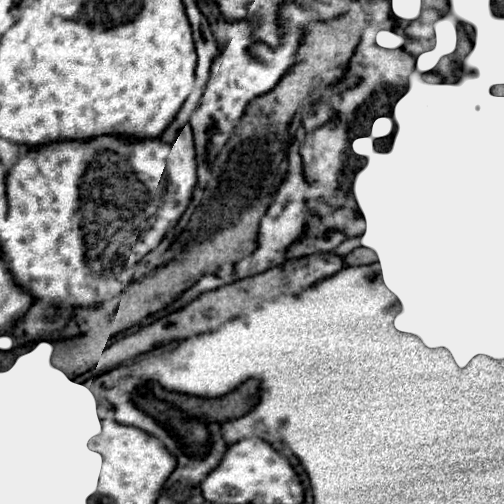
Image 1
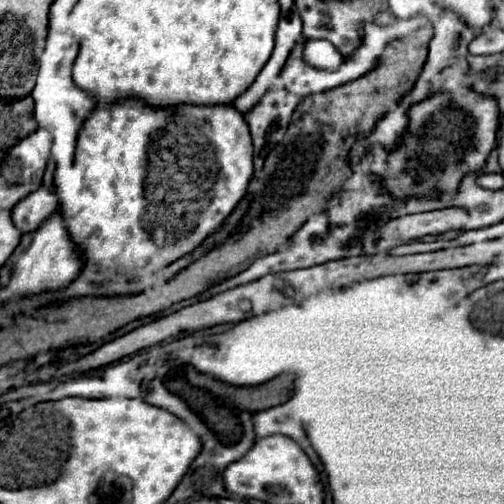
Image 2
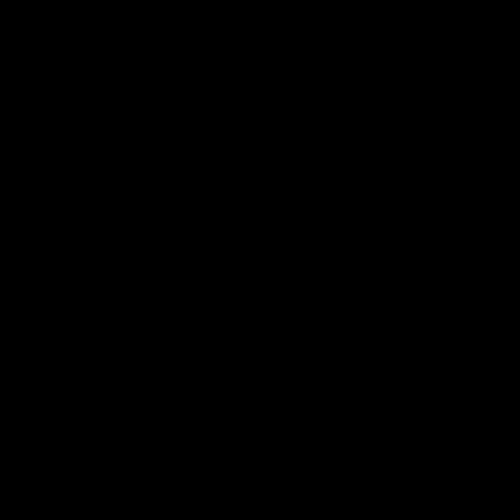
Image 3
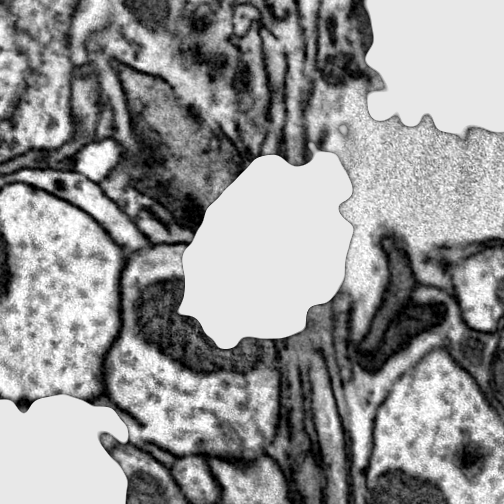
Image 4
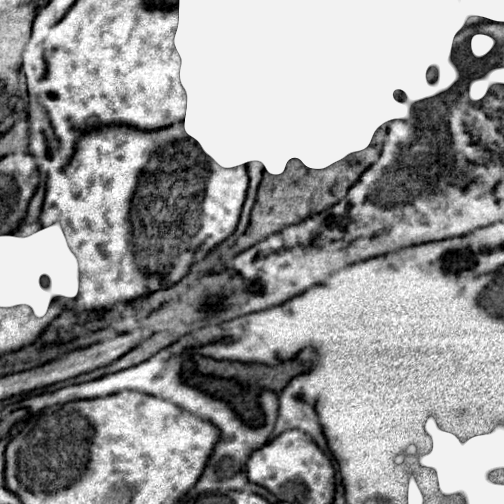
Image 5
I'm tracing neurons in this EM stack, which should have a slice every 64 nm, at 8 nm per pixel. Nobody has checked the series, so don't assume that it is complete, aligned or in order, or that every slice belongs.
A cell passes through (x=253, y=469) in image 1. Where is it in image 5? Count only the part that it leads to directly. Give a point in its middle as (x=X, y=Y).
(x=293, y=468)

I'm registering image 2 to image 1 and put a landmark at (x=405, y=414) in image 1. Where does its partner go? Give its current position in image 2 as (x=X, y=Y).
(x=431, y=426)

